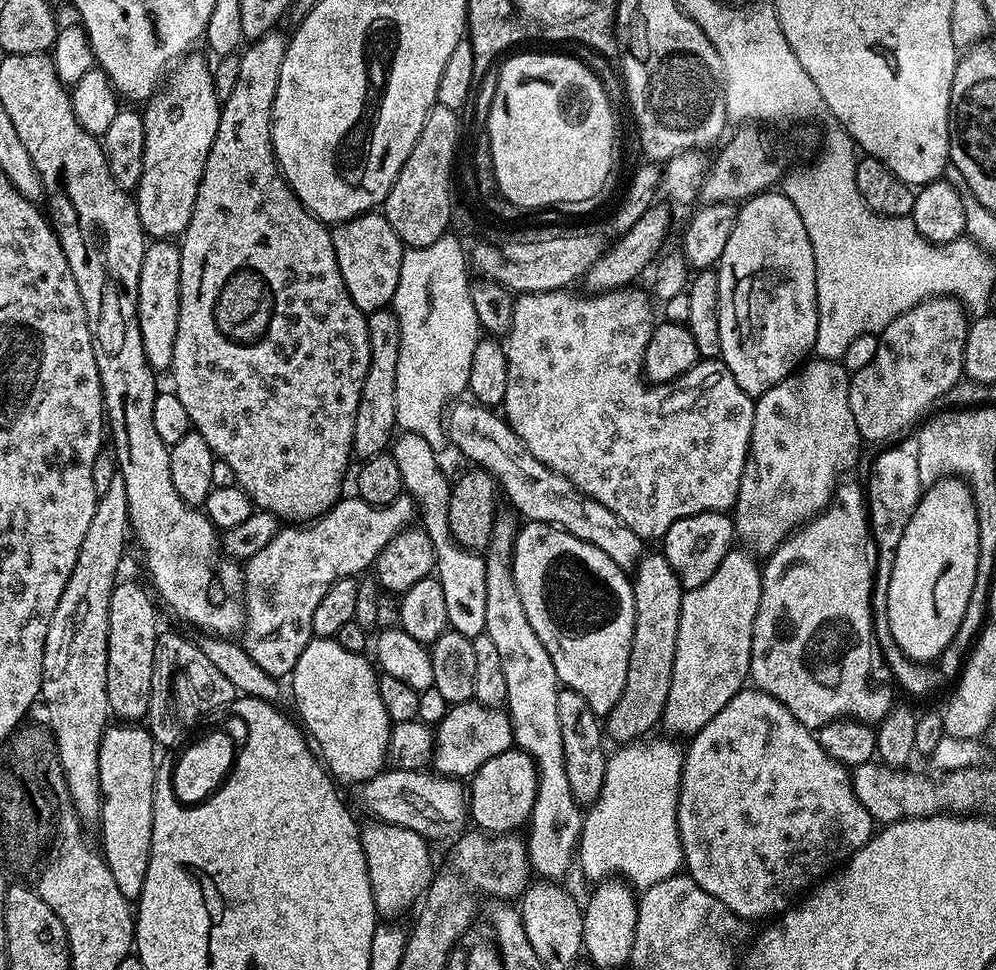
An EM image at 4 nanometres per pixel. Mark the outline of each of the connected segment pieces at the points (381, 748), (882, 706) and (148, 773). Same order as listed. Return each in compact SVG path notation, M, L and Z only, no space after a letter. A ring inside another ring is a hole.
M313 638L306 650L302 650L290 673L291 680L292 696L296 699L297 710L300 711L299 723L314 744L316 739L315 747L318 749L319 759L329 773L337 781L345 780L353 786L359 786L377 776L386 764L388 738L392 733L393 723L388 719L386 706L382 706L382 694L378 694L378 672L373 661L367 655L342 650L335 638Z
M841 482L836 486L836 493L832 496L832 503L820 513L813 516L807 524L796 529L792 535L787 536L784 541L772 551L763 565L760 581L762 582L762 594L758 602L758 614L754 618L754 634L752 635L752 653L750 654L750 680L759 691L770 694L798 722L802 722L807 728L818 730L823 724L831 720L847 718L859 720L862 724L877 725L882 718L894 706L892 692L888 688L871 688L868 679L872 676L872 648L874 652L874 633L872 631L872 578L874 575L874 564L870 559L870 529L868 526L868 509L866 507L866 492L863 487L856 484Z
M116 722L108 726L101 735L101 744L98 746L98 786L100 787L100 811L98 822L100 822L100 844L102 855L106 866L110 870L110 874L114 876L114 883L118 886L118 890L122 892L125 899L129 902L136 902L140 899L140 891L142 890L142 882L146 882L146 866L150 862L150 842L152 841L152 799L154 798L154 778L156 777L156 765L158 757L156 757L157 749L154 747L152 733L147 727L141 726L136 722Z

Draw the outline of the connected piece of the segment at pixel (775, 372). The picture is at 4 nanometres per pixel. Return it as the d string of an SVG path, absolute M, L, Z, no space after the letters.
M769 190L745 200L739 205L734 222L734 230L730 230L730 239L726 241L726 250L722 250L722 258L716 272L718 278L718 334L722 334L722 346L719 359L734 374L734 382L742 386L747 396L758 398L766 394L778 382L782 382L788 375L809 359L810 353L816 347L816 335L818 334L818 306L816 305L816 263L814 262L814 250L810 246L810 234L806 234L806 226L802 226L802 218L798 210L794 210L794 202L784 196L783 191Z

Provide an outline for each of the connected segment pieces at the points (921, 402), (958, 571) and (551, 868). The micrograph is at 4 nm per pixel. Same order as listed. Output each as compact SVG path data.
M931 296L918 306L906 310L890 326L879 332L880 341L874 359L862 370L851 373L848 382L850 410L861 437L868 440L891 441L899 437L932 403L939 401L964 376L962 350L966 350L966 334L970 323L969 313L955 296Z
M962 479L940 480L917 499L910 526L906 526L902 542L898 542L894 574L890 574L890 599L886 605L890 634L894 634L894 642L898 642L902 654L906 654L909 660L920 666L931 660L932 663L939 661L954 634L958 634L958 626L962 626L979 565L980 527L972 492Z
M497 515L494 522L492 537L486 551L483 553L486 566L486 635L494 642L498 654L502 657L502 670L506 674L506 711L508 721L512 723L512 739L519 751L525 752L536 764L536 797L534 808L528 816L526 825L526 843L528 846L528 867L536 872L541 881L560 882L567 874L568 867L573 867L574 857L578 852L580 842L580 825L582 823L582 808L576 803L574 794L570 794L570 782L566 779L566 762L562 750L562 729L558 726L558 702L556 693L558 681L554 662L550 662L550 654L546 654L546 646L538 642L538 634L530 630L530 621L526 619L526 610L522 610L522 598L518 598L518 586L514 586L512 573L512 551L518 531L515 515Z

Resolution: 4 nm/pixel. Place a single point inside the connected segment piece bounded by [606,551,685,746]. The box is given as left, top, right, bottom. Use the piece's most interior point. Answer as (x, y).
(658, 596)

